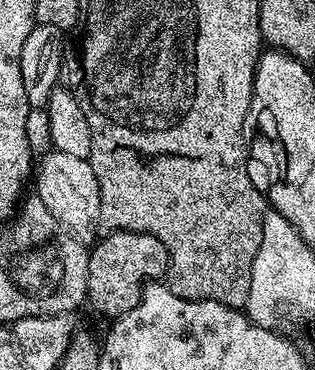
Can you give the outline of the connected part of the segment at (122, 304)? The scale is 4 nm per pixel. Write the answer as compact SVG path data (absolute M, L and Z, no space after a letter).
M113 232L107 233L108 237L97 239L94 247L88 253L88 299L89 305L93 304L102 315L115 318L122 314L130 314L134 306L142 298L147 284L159 281L168 271L168 255L166 246L158 242L149 232Z

